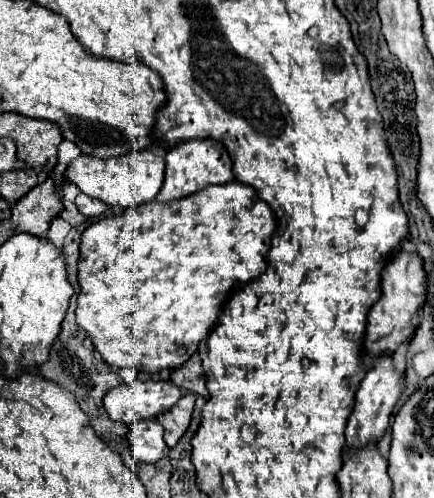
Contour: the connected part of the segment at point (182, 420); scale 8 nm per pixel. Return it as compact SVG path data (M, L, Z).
M186 393L178 399L178 403L170 411L166 411L158 417L158 423L164 427L164 441L168 447L174 447L178 443L178 439L184 435L184 431L188 429L194 401L196 401L196 397Z

